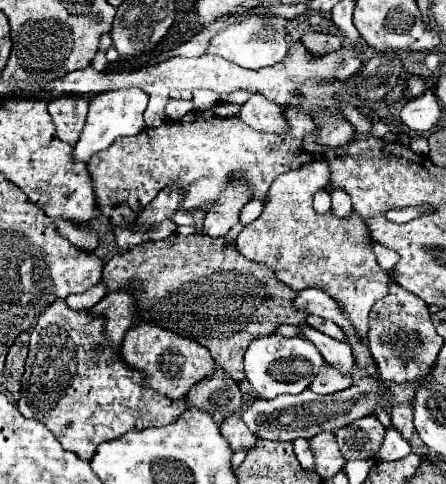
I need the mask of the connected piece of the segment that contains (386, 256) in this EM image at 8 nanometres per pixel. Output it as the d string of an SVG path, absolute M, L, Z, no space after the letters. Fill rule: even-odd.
M373 243L373 252L376 255L377 262L379 266L384 271L391 271L394 269L395 265L399 263L399 257L393 253L393 251L389 251L387 247L380 245L379 243Z

